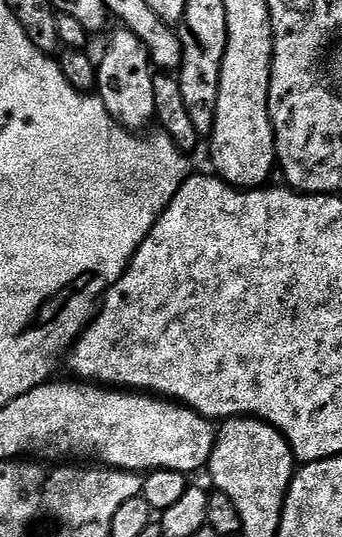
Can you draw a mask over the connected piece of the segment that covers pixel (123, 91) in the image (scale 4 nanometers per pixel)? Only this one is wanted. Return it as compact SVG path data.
M125 27L117 29L118 31L111 35L108 41L108 47L105 49L101 59L97 60L95 90L115 124L121 126L122 129L129 129L138 133L145 130L148 127L146 125L150 121L152 123L156 115L154 91L155 78L154 75L152 75L151 60L143 42L138 40L136 36Z

